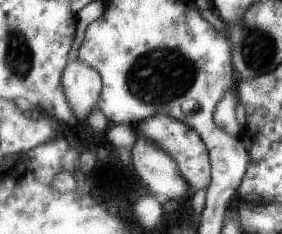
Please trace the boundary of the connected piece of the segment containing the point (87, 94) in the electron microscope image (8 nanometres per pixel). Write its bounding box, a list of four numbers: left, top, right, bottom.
[61,55,102,123]

